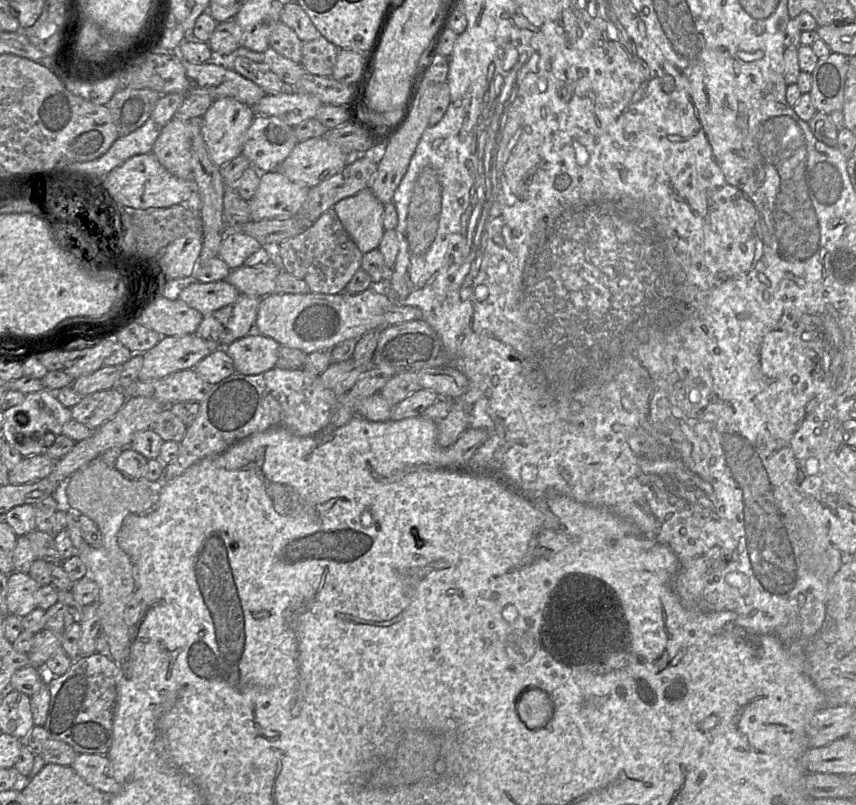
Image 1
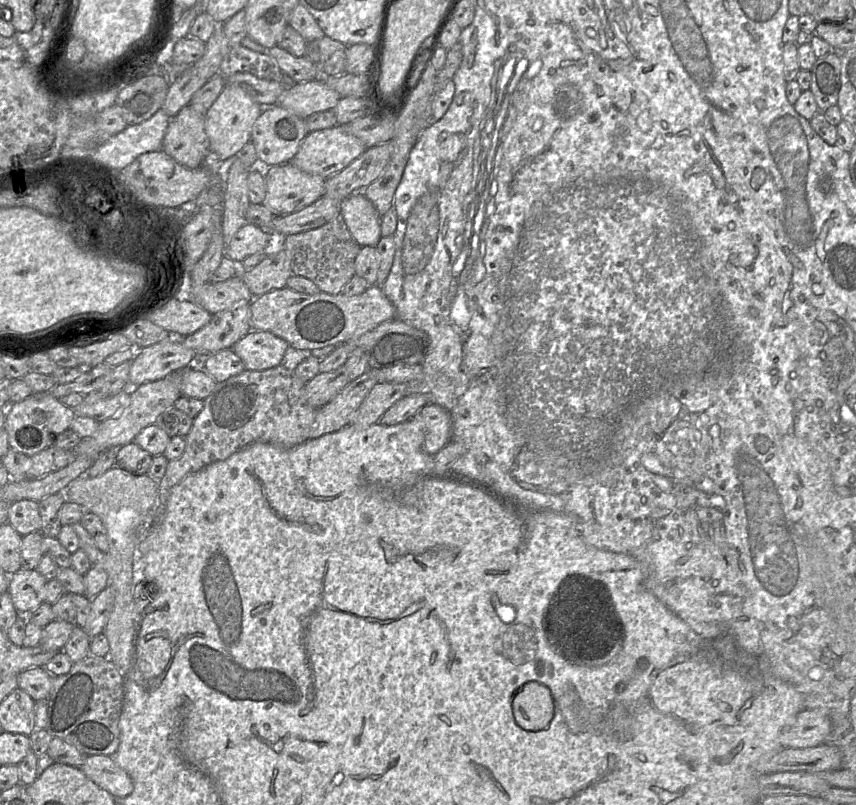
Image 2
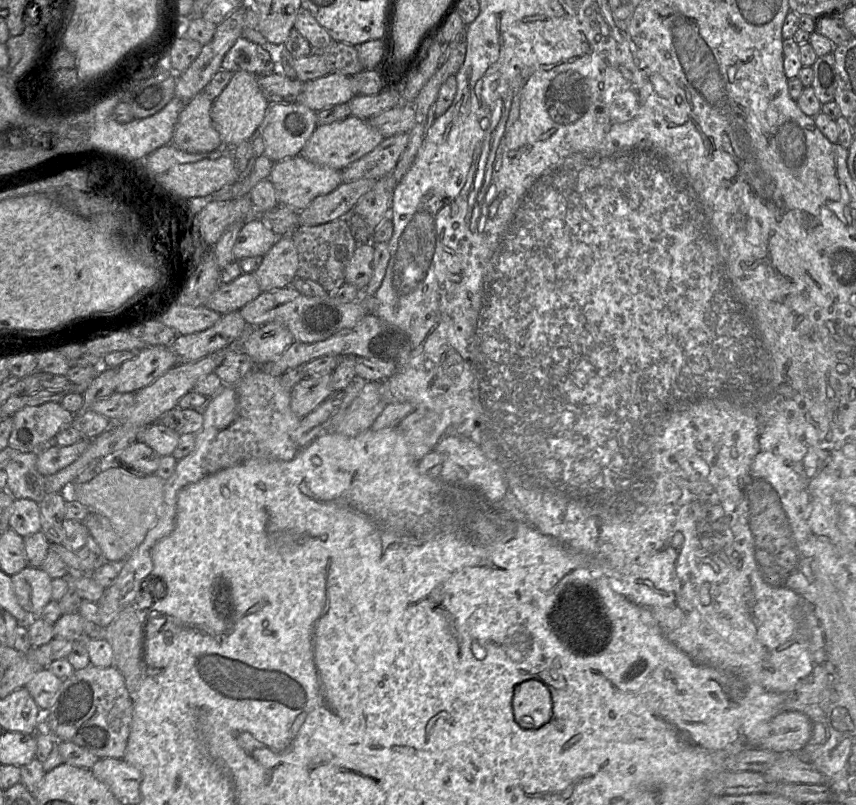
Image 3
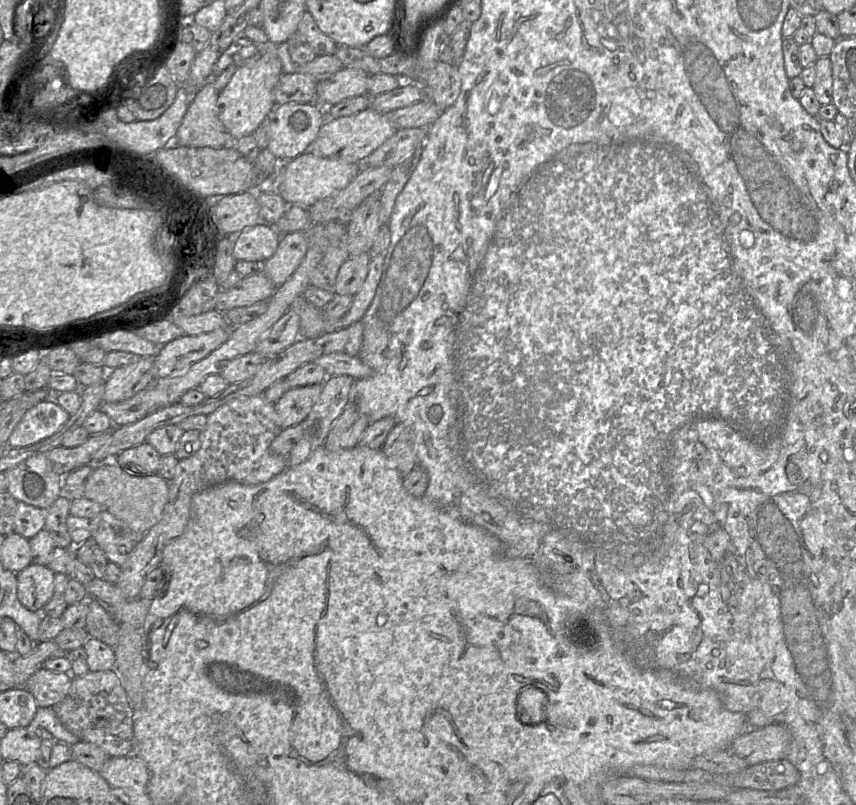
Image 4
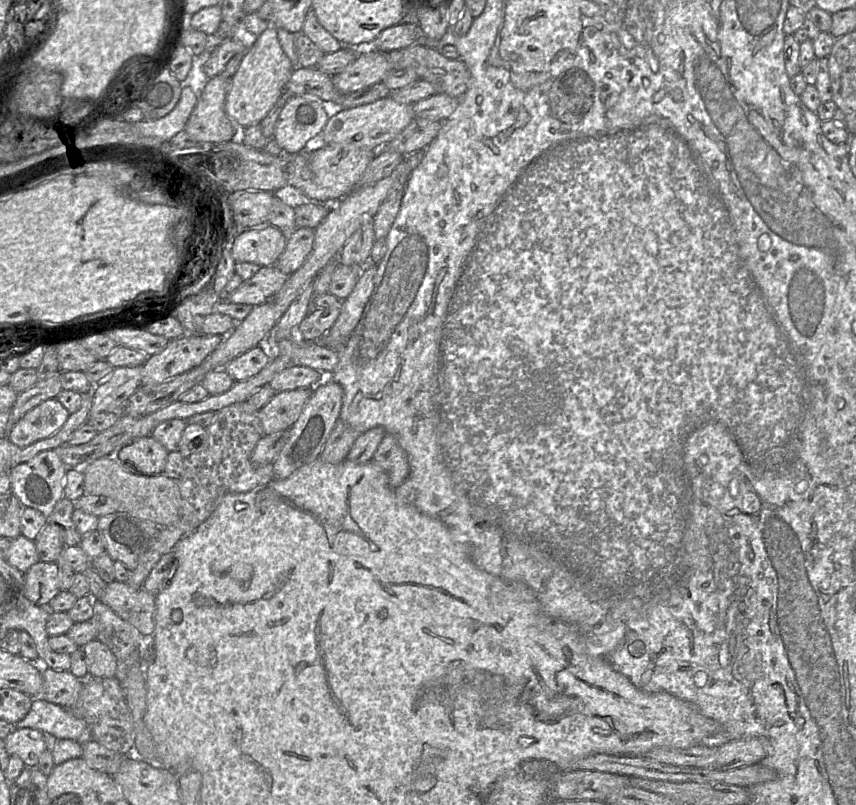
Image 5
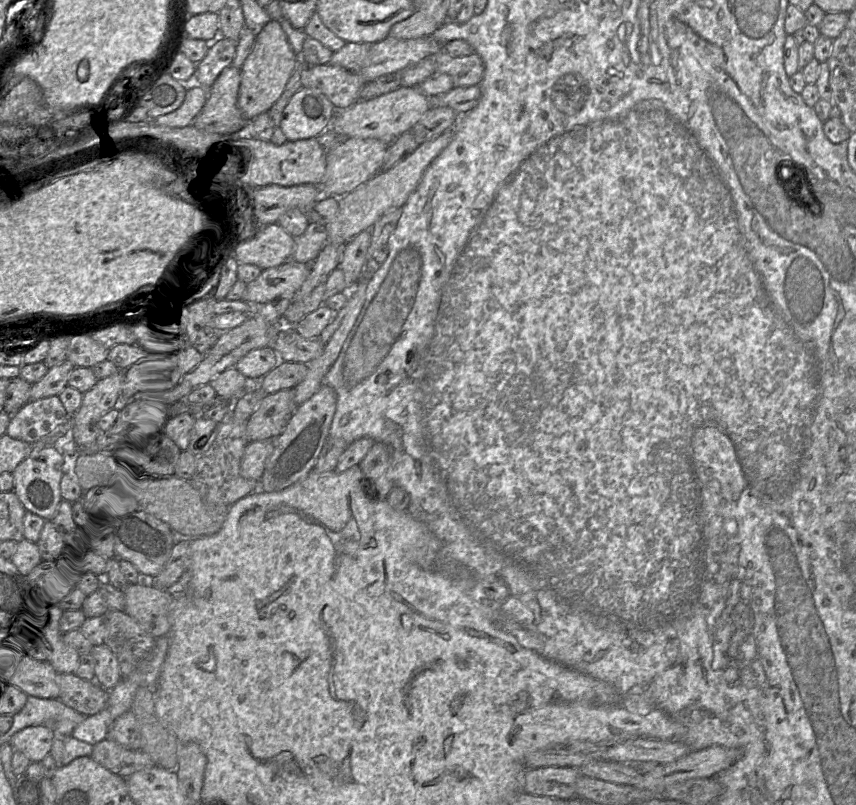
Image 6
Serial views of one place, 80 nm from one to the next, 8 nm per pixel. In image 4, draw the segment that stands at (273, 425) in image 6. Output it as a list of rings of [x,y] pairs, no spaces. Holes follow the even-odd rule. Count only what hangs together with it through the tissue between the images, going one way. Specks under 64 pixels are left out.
[[[322,385],[291,388],[274,403],[281,429],[285,430],[305,420],[320,396]]]

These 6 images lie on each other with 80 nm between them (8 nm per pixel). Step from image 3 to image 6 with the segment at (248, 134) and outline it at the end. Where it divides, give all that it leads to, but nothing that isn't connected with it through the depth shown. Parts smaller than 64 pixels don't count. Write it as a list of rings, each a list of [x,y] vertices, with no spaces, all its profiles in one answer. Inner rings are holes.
[[[270,20],[259,32],[251,53],[241,68],[241,82],[238,91],[238,107],[245,120],[251,120],[268,112],[280,98],[297,68],[300,58],[293,52],[280,23]]]

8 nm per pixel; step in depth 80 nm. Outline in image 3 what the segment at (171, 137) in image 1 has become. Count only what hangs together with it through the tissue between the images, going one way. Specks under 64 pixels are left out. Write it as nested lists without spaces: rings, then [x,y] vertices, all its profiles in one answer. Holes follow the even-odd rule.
[[[203,91],[185,103],[171,144],[188,153],[207,153],[224,147],[211,119],[213,100]]]

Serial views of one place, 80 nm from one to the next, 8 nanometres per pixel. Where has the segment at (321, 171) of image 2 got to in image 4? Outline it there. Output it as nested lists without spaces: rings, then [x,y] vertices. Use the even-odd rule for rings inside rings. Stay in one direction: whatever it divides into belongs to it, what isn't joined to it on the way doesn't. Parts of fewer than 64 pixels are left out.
[[[369,107],[351,116],[326,119],[309,150],[327,158],[363,162],[396,132],[386,114]]]

